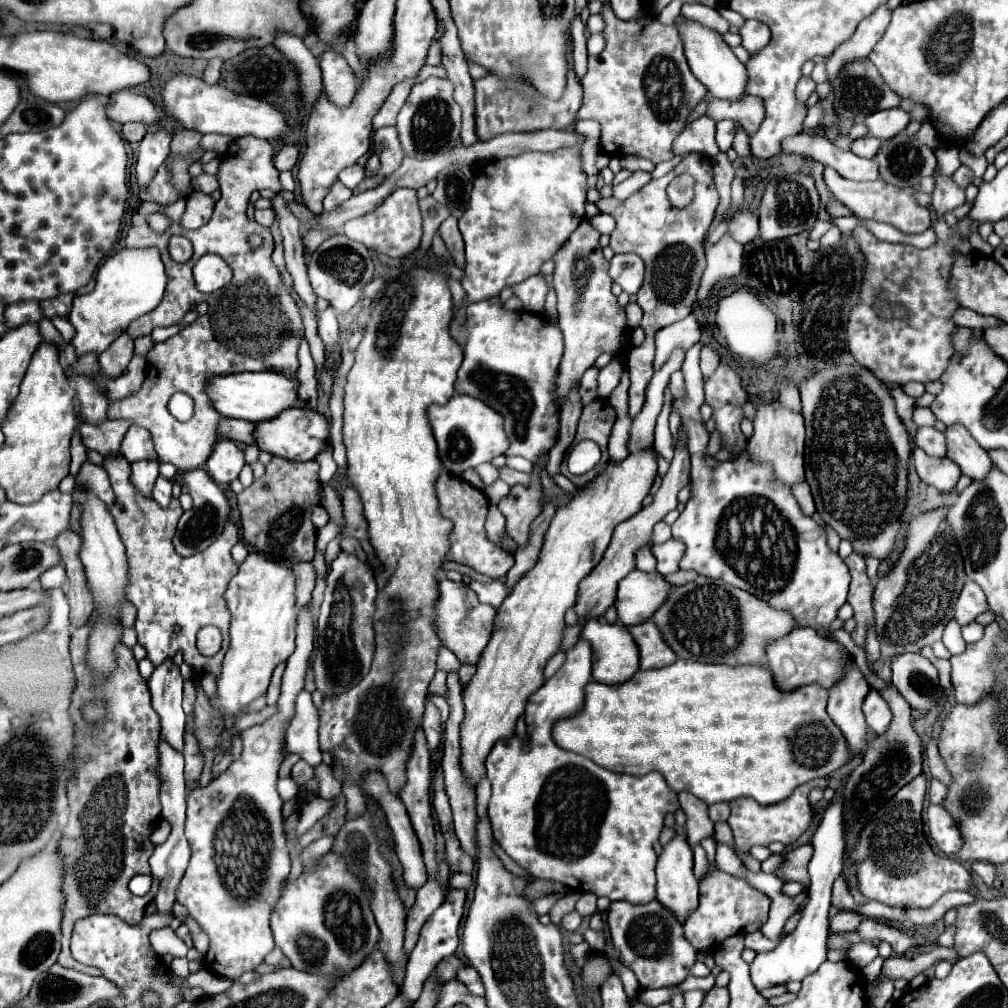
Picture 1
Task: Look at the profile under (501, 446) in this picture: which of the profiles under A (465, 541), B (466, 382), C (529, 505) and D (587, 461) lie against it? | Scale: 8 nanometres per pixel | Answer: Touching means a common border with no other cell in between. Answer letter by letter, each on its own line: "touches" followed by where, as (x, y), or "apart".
A: touches (450, 472)
B: touches (495, 412)
C: apart
D: apart

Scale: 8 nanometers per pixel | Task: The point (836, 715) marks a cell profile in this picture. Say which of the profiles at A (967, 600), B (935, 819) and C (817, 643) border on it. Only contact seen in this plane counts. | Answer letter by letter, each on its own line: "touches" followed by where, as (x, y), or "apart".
A: apart
B: apart
C: touches (840, 674)

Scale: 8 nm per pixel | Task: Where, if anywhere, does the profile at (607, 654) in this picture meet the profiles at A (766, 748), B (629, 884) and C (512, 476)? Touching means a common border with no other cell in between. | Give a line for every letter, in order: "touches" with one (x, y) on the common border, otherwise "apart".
A: touches (614, 684)
B: touches (591, 655)
C: apart

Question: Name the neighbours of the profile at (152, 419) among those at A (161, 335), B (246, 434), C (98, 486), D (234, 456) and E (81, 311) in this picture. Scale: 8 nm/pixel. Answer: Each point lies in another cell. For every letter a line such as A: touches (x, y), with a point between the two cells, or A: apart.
A: touches (169, 337)
B: touches (216, 428)
C: apart
D: touches (211, 452)
E: touches (164, 271)

